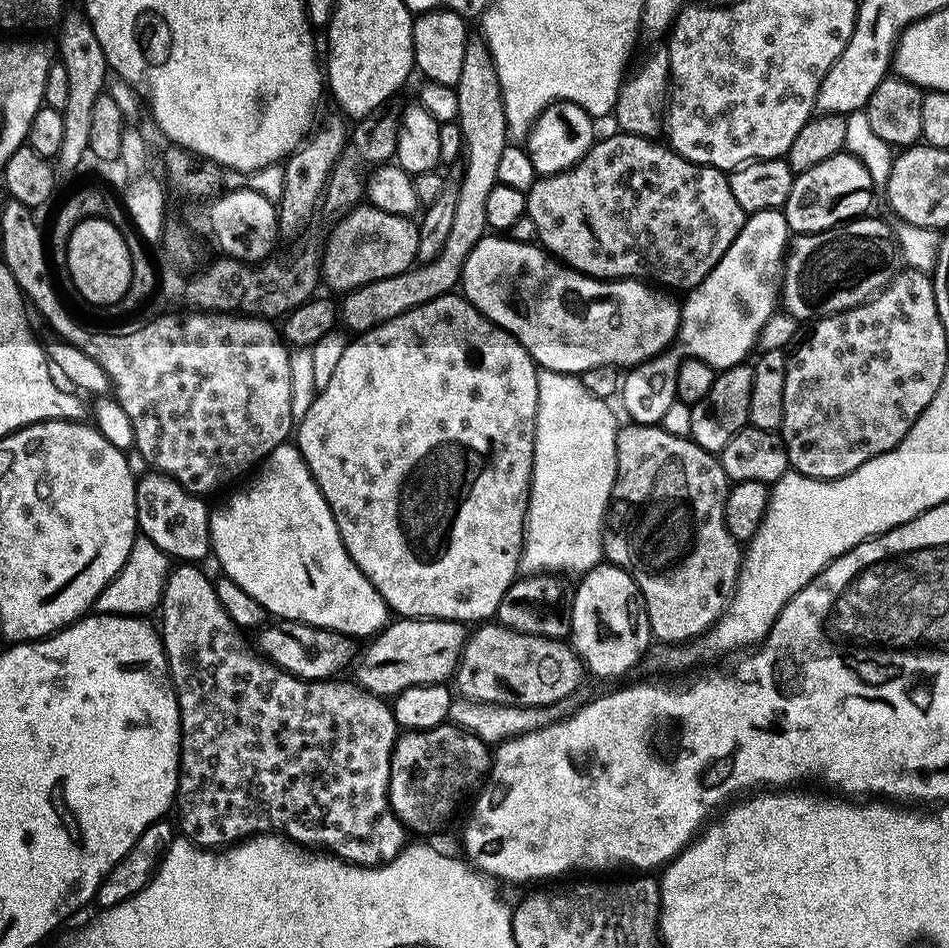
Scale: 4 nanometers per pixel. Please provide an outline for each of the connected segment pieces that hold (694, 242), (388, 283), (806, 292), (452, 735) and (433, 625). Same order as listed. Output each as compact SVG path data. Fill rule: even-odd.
M615 135L608 136L605 140L603 137L597 142L590 150L590 154L586 154L586 158L582 158L582 162L577 168L572 168L569 172L563 172L557 176L537 179L534 187L526 194L528 197L526 214L532 219L534 226L538 226L539 243L559 263L573 268L575 272L581 272L584 276L589 276L592 280L655 282L668 290L681 288L682 293L688 294L702 286L706 282L706 278L715 270L715 267L722 262L722 258L725 258L727 251L730 250L734 242L738 241L738 236L742 234L750 216L747 212L744 212L742 206L738 204L738 200L734 198L729 173L721 172L719 168L690 162L686 158L682 158L677 152L673 152L671 147L665 146L663 143L661 143L662 145L656 144L660 142L647 136Z
M474 38L469 41L462 76L454 95L458 104L456 120L465 142L466 168L460 180L458 209L452 233L442 254L434 263L408 269L402 275L383 279L382 282L367 284L343 297L344 302L340 304L340 320L343 327L346 326L354 334L369 332L370 329L393 321L394 318L401 317L418 306L428 305L439 297L451 295L463 281L465 264L474 246L484 239L489 231L487 205L490 194L499 185L498 169L502 164L502 155L510 146L510 137L501 84L498 82L492 55L483 39Z
M859 218L812 235L797 235L783 267L782 308L799 322L828 320L861 308L896 281L902 264L893 225ZM897 267L897 268L896 268Z
M449 722L438 726L434 730L428 730L426 732L404 732L400 739L396 742L396 749L394 750L394 758L392 759L392 769L390 770L390 802L392 803L392 809L394 814L401 822L404 823L405 828L409 833L415 834L416 832L420 836L436 836L460 811L464 808L464 803L471 801L473 797L479 793L480 789L484 787L488 773L492 771L492 761L494 759L493 749L489 744L484 742L482 738L478 738L475 734L467 732L467 730L456 727L453 723Z
M397 619L369 643L372 645L365 652L363 649L354 668L355 683L381 698L395 698L418 686L447 685L455 677L469 635L465 625L453 620Z

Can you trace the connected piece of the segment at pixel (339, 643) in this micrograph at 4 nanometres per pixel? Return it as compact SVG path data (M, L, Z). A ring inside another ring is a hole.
M272 622L259 629L257 636L260 637L254 640L254 644L259 655L300 680L330 680L339 677L343 668L353 667L358 656L357 641L353 637L325 628L315 628L309 624Z

